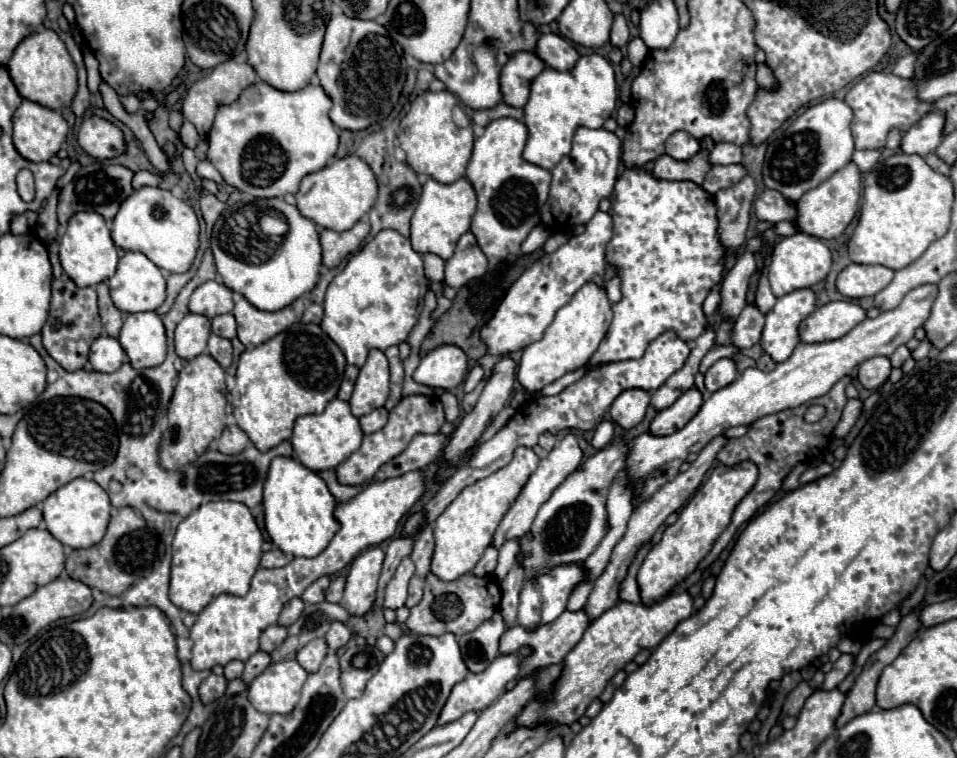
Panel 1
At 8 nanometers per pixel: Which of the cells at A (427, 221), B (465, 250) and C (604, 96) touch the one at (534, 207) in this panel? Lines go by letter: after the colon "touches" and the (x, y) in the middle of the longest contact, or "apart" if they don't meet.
A: touches (476, 200)
B: touches (479, 246)
C: touches (524, 147)

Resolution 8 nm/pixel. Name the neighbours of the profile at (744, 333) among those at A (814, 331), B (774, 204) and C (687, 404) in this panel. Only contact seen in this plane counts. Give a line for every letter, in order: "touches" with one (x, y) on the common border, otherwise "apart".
A: apart
B: apart
C: apart

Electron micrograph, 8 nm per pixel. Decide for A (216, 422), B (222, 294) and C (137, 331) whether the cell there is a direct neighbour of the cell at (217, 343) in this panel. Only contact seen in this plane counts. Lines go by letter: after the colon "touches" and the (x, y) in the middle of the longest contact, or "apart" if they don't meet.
A: touches (217, 362)
B: apart
C: apart

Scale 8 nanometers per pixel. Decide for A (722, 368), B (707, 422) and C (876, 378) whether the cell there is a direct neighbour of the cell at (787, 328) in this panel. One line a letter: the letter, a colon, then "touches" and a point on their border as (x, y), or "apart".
A: apart
B: touches (790, 355)
C: apart

